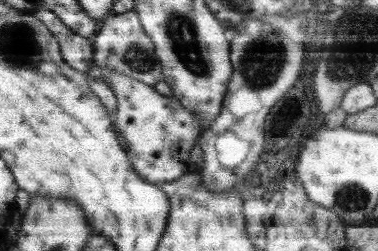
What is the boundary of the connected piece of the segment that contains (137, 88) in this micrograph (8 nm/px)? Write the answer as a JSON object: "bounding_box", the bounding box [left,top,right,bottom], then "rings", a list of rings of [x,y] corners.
{"bounding_box":[87,65,201,185],"rings":[[[93,65],[87,74],[91,75],[93,80],[106,81],[114,91],[118,100],[113,118],[115,133],[120,133],[123,137],[126,146],[129,147],[126,151],[132,166],[144,180],[161,185],[189,173],[183,165],[187,161],[189,151],[201,135],[198,117],[193,111],[183,107],[181,100],[175,99],[173,95],[167,97],[155,91],[154,86],[129,79],[115,71],[107,71]]]}

